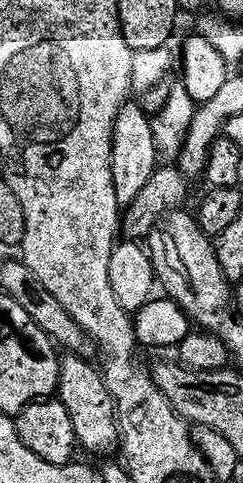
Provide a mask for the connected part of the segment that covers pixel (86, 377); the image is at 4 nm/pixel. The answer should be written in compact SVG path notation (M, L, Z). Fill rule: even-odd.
M69 356L61 363L61 380L58 387L59 401L67 408L77 433L77 440L82 451L90 450L93 454L105 454L119 442L119 427L113 404L113 397L107 392L102 371L93 367L92 361Z

